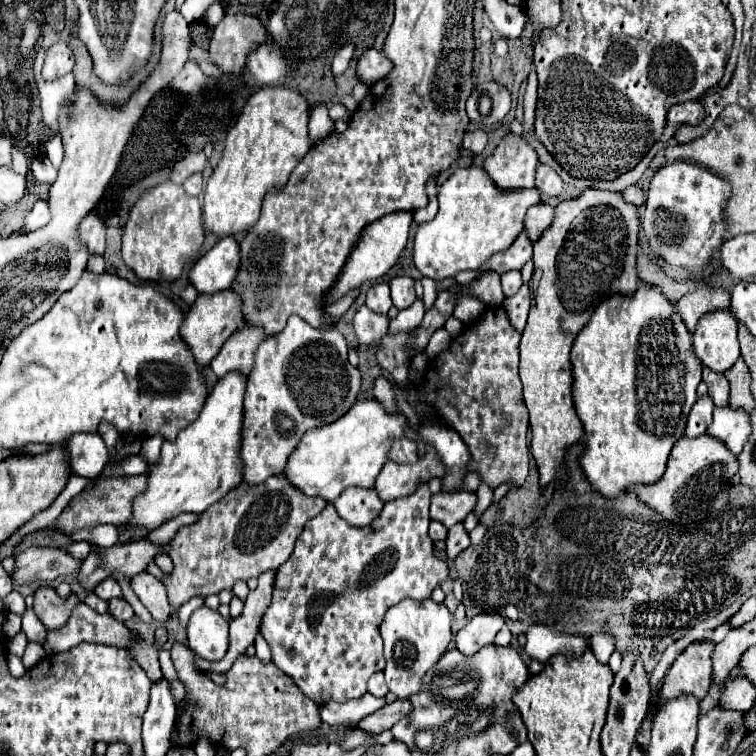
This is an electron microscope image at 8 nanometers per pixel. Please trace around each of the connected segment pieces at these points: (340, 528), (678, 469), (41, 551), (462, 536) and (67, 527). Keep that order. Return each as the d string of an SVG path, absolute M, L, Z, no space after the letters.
M421 482L411 496L385 502L377 522L371 522L365 528L349 526L339 518L335 506L327 502L327 508L305 524L293 554L279 566L273 584L273 598L263 614L259 630L271 648L273 662L289 674L301 692L313 702L345 702L349 698L363 696L367 692L369 676L385 668L383 640L379 634L385 612L405 598L429 598L433 588L441 586L449 578L449 568L435 556L433 540L427 534L431 522L429 500L431 490Z
M701 434L697 438L683 436L677 440L669 454L667 470L661 482L651 486L637 486L635 492L643 504L649 504L663 520L675 524L695 524L705 520L709 514L717 514L729 504L729 490L733 486L733 476L737 474L737 456L729 454L725 442Z
M31 546L15 558L15 572L11 574L19 584L31 582L53 582L57 576L75 574L83 560L73 558L61 548L41 548Z
M463 522L449 528L445 542L447 542L447 556L449 558L455 558L461 550L465 550L469 546L469 532L465 530Z
M147 472L131 478L99 478L91 486L87 486L81 494L69 500L61 516L55 520L55 530L61 534L71 534L81 528L95 528L101 524L113 524L113 526L125 526L133 518L133 498L137 494L145 492L147 486Z

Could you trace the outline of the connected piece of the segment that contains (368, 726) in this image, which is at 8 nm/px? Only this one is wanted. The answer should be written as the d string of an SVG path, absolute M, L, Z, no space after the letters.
M395 700L391 704L385 704L381 710L373 712L371 716L363 718L359 722L359 728L365 732L373 732L373 734L381 734L383 730L391 728L397 720L401 720L405 714L409 714L413 710L413 704L409 700Z

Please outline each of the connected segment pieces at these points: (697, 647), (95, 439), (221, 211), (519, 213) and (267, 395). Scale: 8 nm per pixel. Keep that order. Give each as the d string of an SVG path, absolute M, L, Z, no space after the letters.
M693 642L679 654L675 664L665 676L659 704L675 698L677 694L695 694L699 700L705 698L711 686L711 654L715 650L715 642Z
M73 434L65 444L69 468L77 476L97 478L107 462L107 446L99 434Z
M261 88L247 100L237 124L227 134L223 158L205 186L203 224L211 234L225 238L257 224L265 196L285 188L291 170L311 150L307 122L307 102L295 90Z
M469 166L469 168L457 168L441 184L437 200L439 200L437 216L431 222L421 224L417 230L413 244L413 262L423 276L429 276L433 280L443 280L443 278L453 278L465 270L479 270L493 254L509 248L525 228L527 208L541 202L541 196L537 190L497 190L497 186L493 186L493 180L485 174L483 168Z
M291 316L281 334L269 336L261 342L255 354L253 370L249 372L249 382L245 390L245 430L243 430L243 450L241 458L245 464L243 480L249 484L261 484L265 478L273 474L285 472L285 462L289 454L295 450L297 442L301 442L301 434L305 430L327 426L341 418L357 400L361 390L361 374L347 360L347 342L335 330L319 330L309 326L303 318Z

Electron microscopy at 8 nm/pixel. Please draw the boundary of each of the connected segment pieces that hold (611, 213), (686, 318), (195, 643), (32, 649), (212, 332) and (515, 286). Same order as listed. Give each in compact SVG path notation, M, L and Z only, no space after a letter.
M587 188L581 196L563 200L555 206L555 220L533 244L535 272L529 282L531 310L519 346L519 376L523 382L523 398L529 410L529 424L533 430L531 452L541 472L541 486L553 478L563 480L563 452L583 436L583 426L573 404L573 364L571 348L577 334L589 322L597 304L613 294L633 294L639 286L637 276L637 246L639 246L639 206L625 202L623 192L609 192Z
M697 288L679 300L675 304L675 310L677 310L677 314L681 314L681 320L685 322L687 330L693 334L693 330L703 314L713 312L713 310L727 310L729 302L731 302L731 296L725 290Z
M199 608L191 614L187 626L189 648L205 660L221 660L229 648L229 620L217 610Z
M27 644L27 650L23 654L25 668L33 668L43 656L45 656L45 648L43 646L39 646L39 644Z
M223 290L217 294L199 294L199 298L193 302L189 314L185 316L185 326L181 326L181 338L191 346L195 360L201 366L207 366L217 352L221 350L223 342L239 328L243 328L247 322L243 314L243 302L241 296L235 290Z
M511 270L511 272L505 272L501 274L501 286L503 286L503 294L505 298L511 298L517 294L517 290L521 288L521 274L517 270Z

